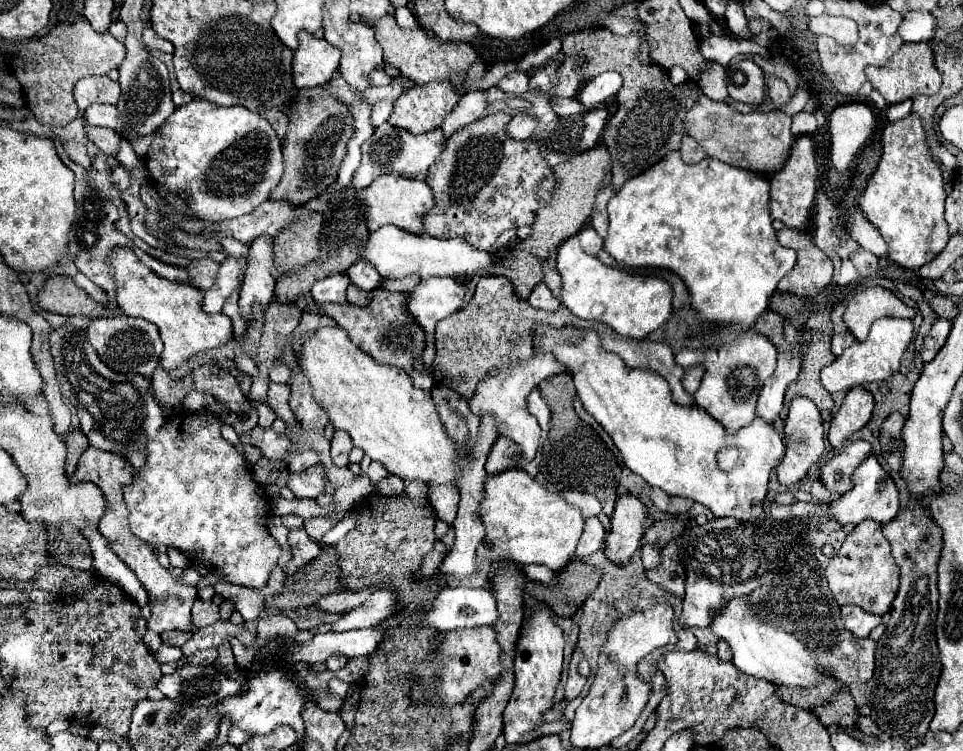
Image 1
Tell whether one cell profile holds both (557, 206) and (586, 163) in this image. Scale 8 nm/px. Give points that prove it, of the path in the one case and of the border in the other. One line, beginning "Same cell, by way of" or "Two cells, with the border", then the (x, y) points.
Same cell, by way of (569, 182)

